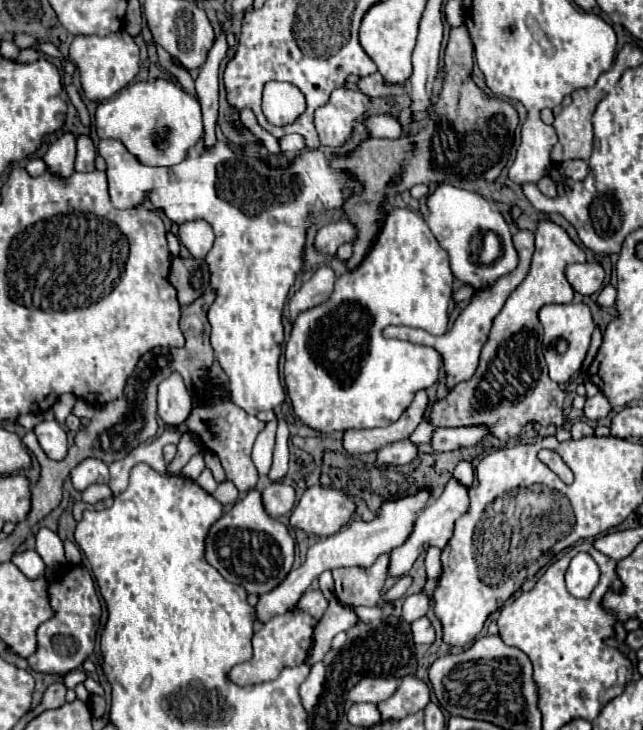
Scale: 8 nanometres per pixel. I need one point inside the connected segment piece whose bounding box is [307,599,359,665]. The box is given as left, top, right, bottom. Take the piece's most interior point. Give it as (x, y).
(338, 617)

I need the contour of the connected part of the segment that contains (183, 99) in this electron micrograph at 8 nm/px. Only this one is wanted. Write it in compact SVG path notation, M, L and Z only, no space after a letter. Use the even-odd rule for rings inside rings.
M167 79L131 83L115 97L99 103L95 113L95 125L99 139L121 139L129 153L133 153L143 165L169 167L187 157L187 151L203 137L201 105L177 83ZM157 135L165 135L165 147L159 147Z

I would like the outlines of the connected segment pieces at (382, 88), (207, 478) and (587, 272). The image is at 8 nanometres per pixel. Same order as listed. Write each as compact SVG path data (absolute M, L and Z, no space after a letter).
M373 73L373 75L367 75L367 77L361 77L359 83L357 83L359 91L367 97L391 97L391 95L401 95L405 93L407 89L407 83L405 85L395 85L395 87L389 87L383 83L381 79L381 73Z
M205 469L205 471L199 475L199 479L197 479L197 485L199 485L199 487L203 487L205 491L213 493L213 491L217 489L217 485L219 485L219 483L213 479L211 471L209 471L209 469Z
M573 263L565 267L565 277L573 291L581 295L593 295L603 287L605 271L599 263Z

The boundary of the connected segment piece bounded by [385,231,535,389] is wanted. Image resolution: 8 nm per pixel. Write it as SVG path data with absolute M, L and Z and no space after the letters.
M517 231L513 235L513 243L515 243L515 249L519 253L519 265L515 267L515 271L511 271L511 273L503 275L501 279L497 279L497 283L493 287L477 291L473 295L473 299L469 301L469 305L455 319L451 331L447 331L441 337L429 335L429 333L425 333L421 329L407 329L407 327L387 327L387 331L385 331L385 335L389 335L389 337L399 337L399 339L405 339L405 341L411 341L411 343L417 343L417 345L427 345L427 347L433 347L435 351L439 351L439 355L443 357L443 367L445 367L445 375L447 375L447 381L445 381L447 389L453 389L457 383L471 379L471 375L477 369L479 351L481 351L481 347L485 345L485 341L489 337L493 319L497 317L497 313L501 311L503 303L507 301L507 295L511 295L511 291L525 279L525 275L529 271L531 257L533 257L533 251L535 251L535 237L533 237L533 233L531 231Z

